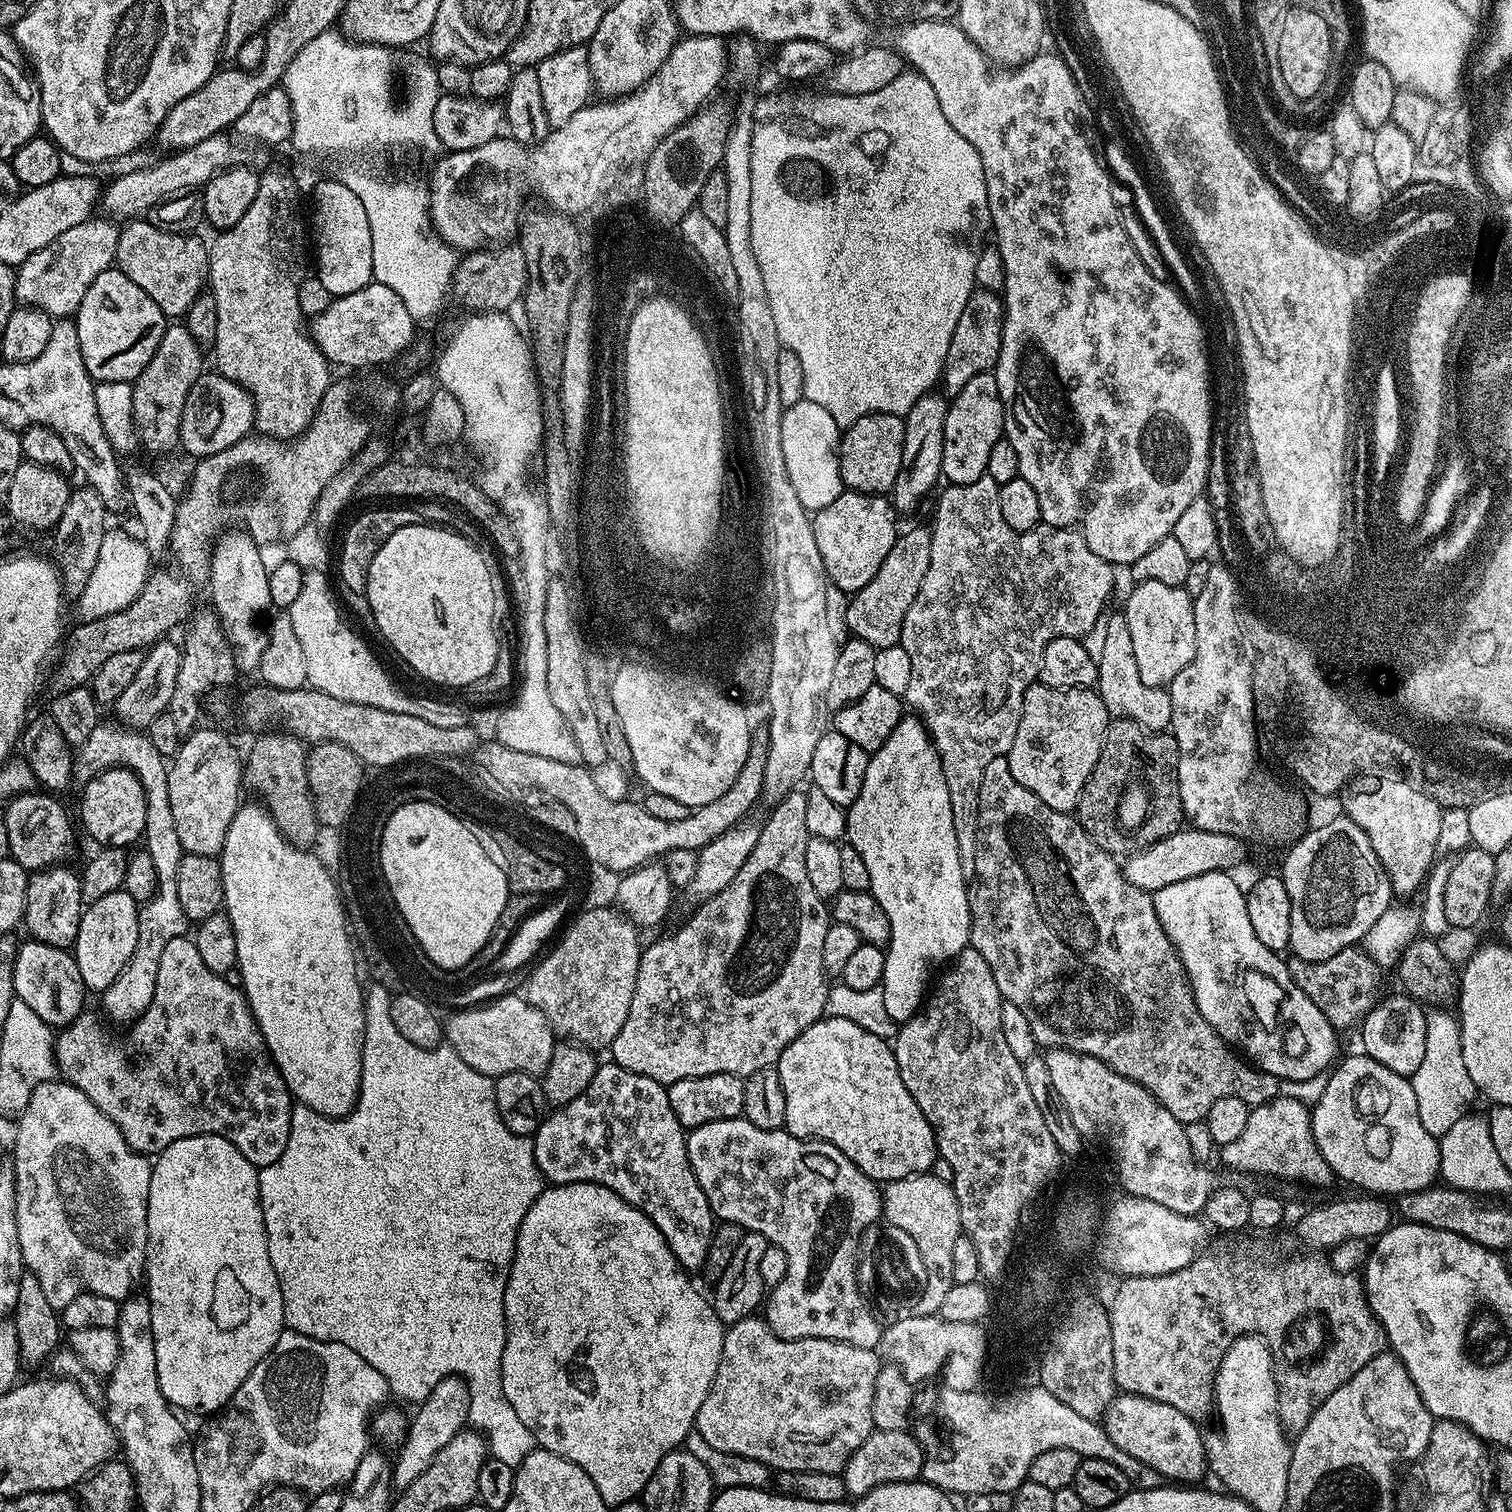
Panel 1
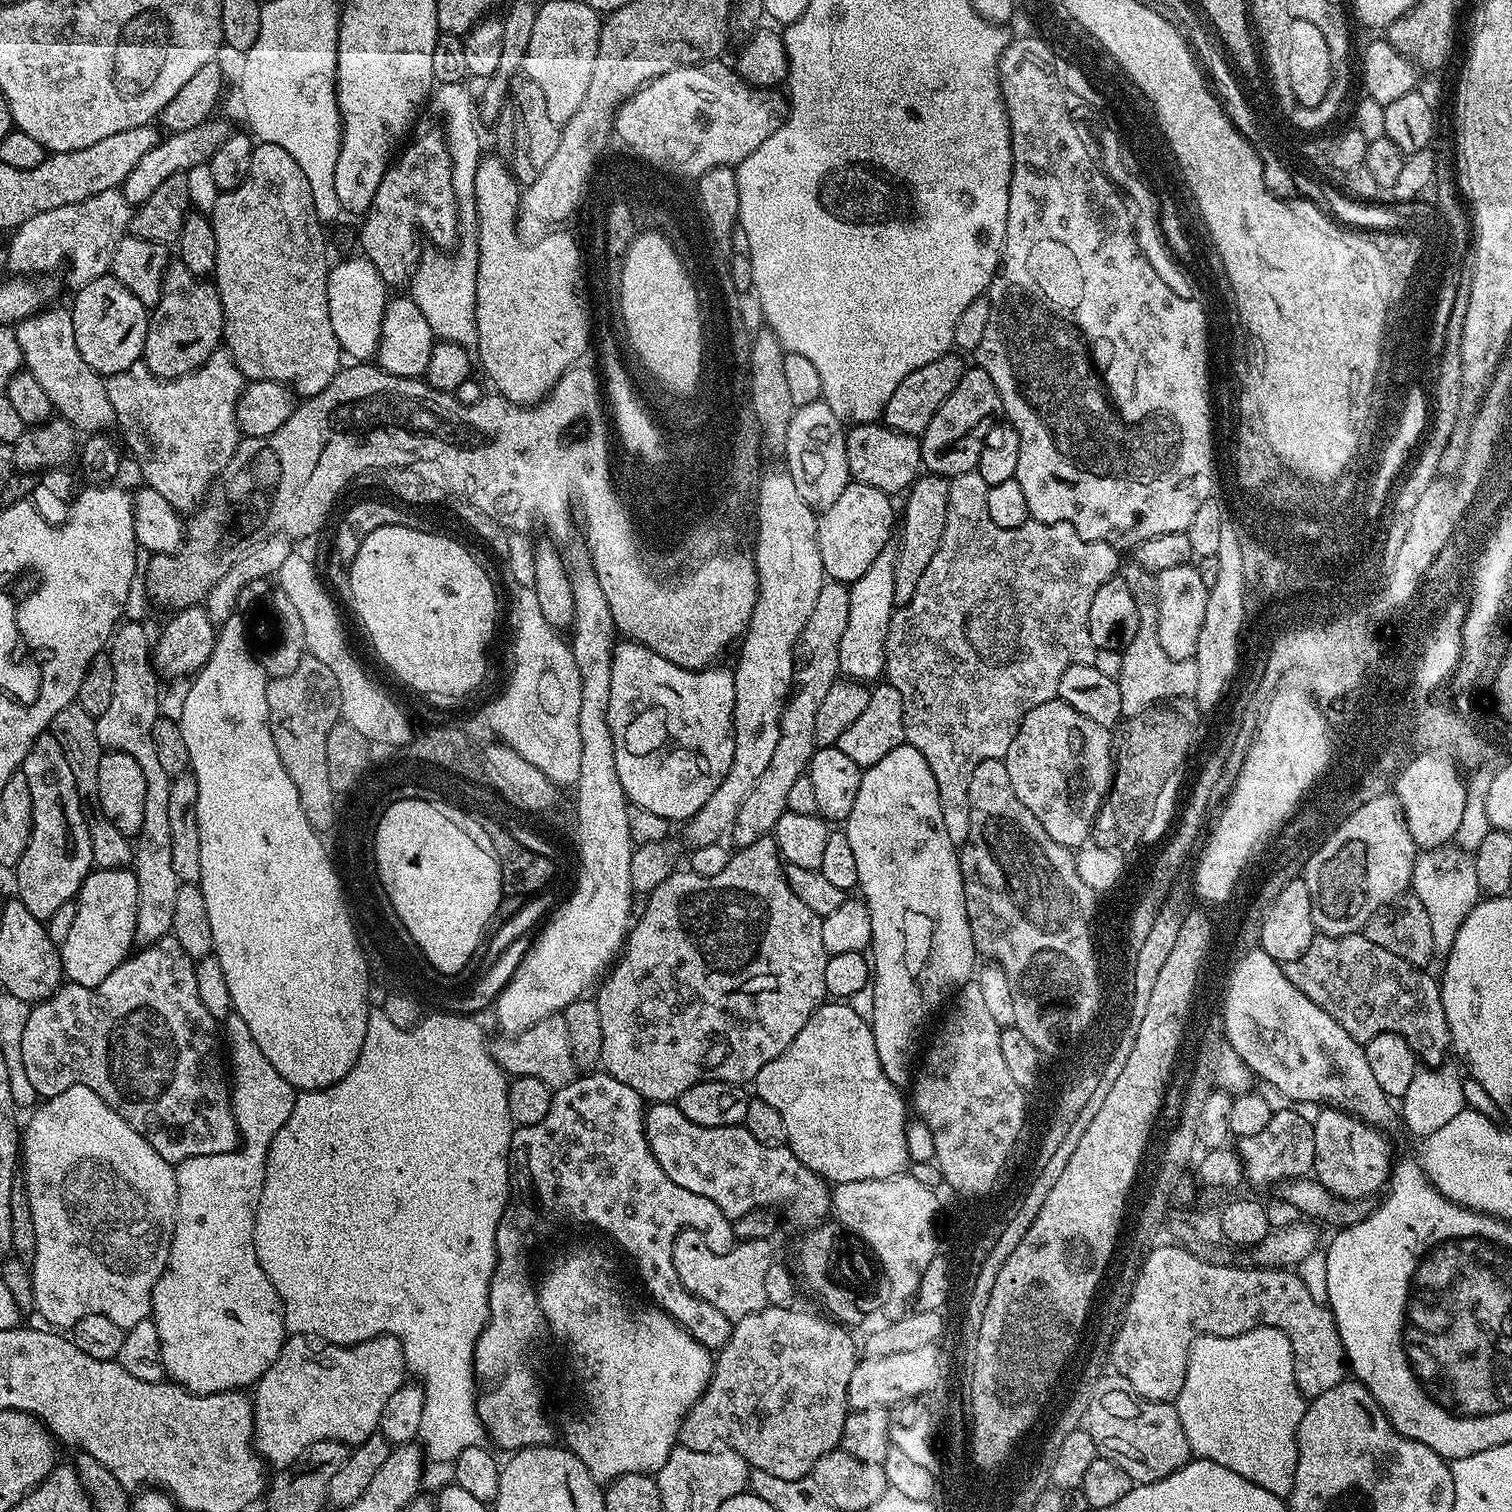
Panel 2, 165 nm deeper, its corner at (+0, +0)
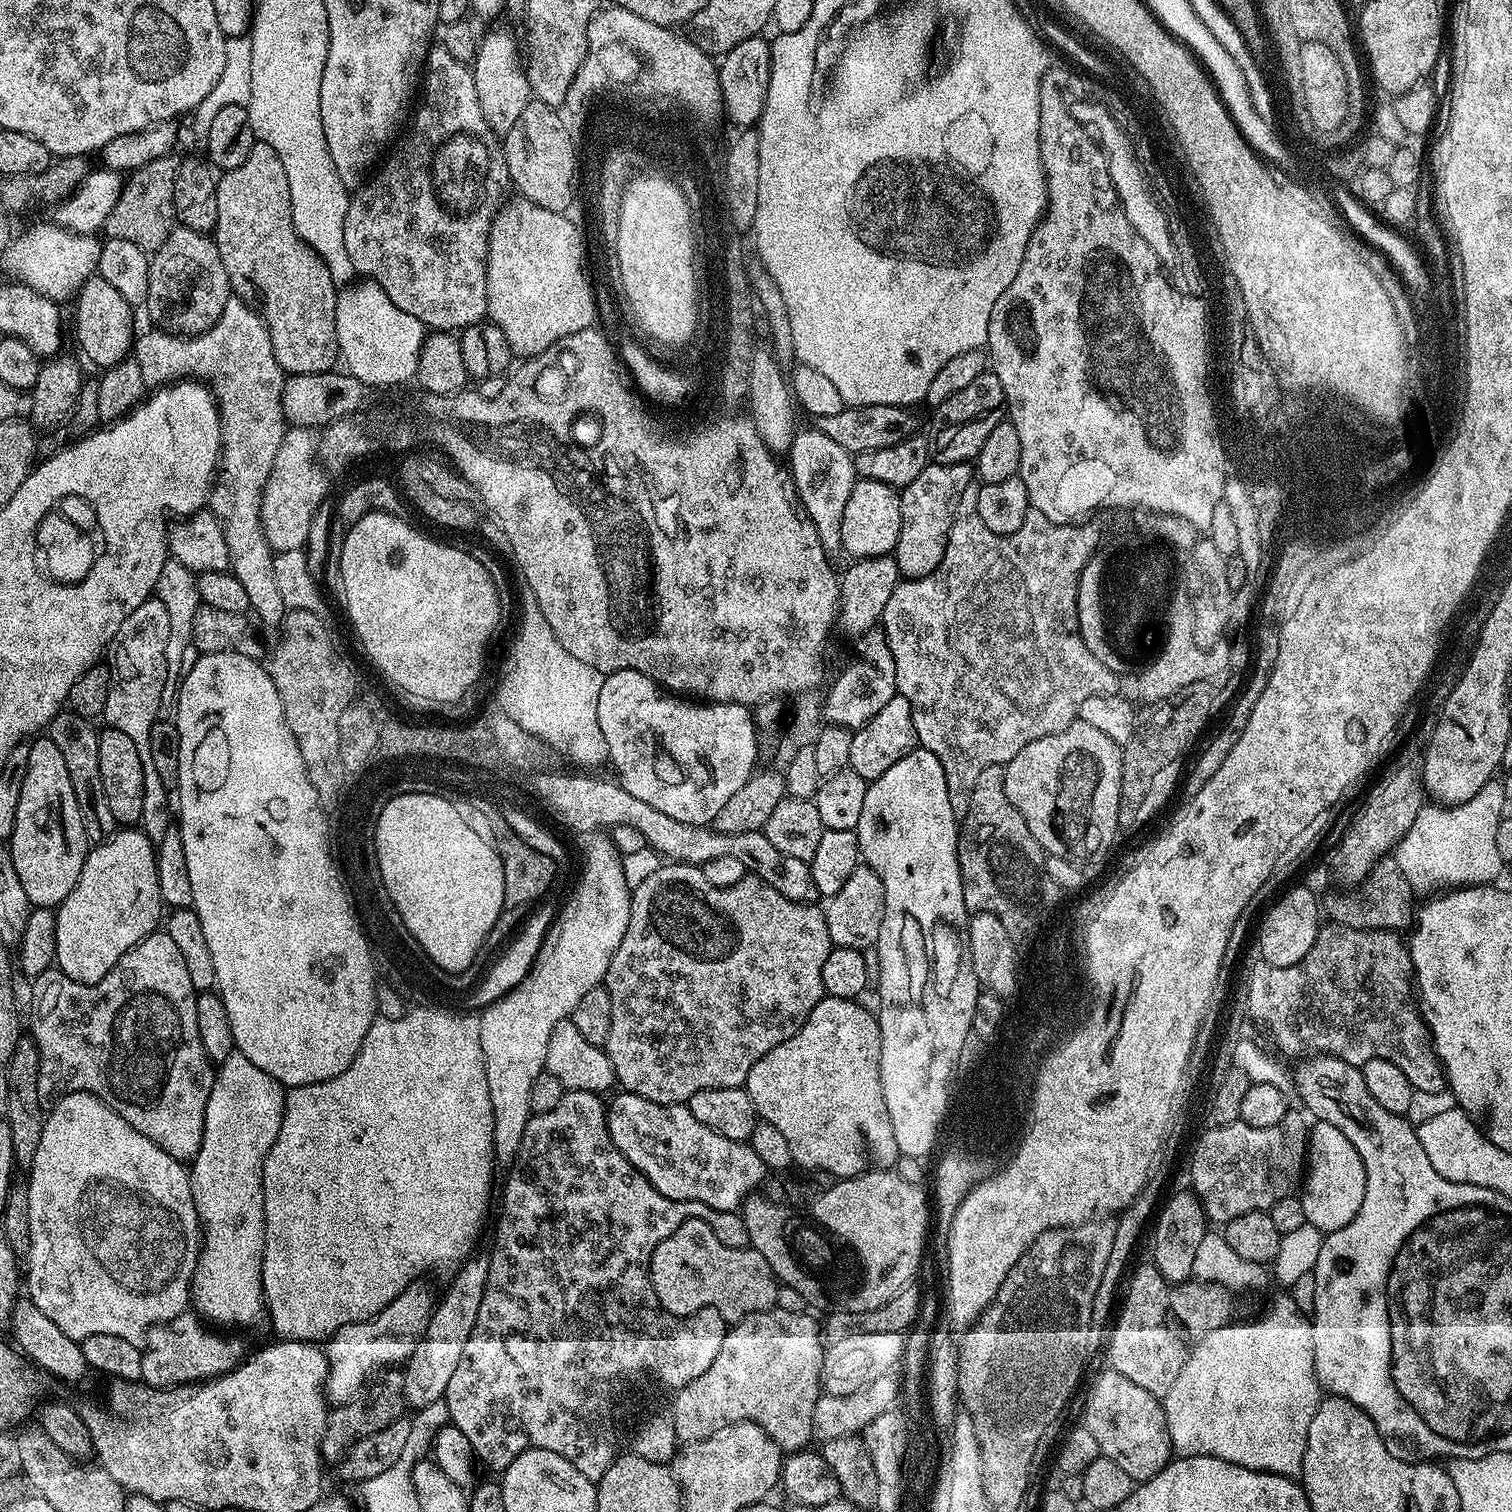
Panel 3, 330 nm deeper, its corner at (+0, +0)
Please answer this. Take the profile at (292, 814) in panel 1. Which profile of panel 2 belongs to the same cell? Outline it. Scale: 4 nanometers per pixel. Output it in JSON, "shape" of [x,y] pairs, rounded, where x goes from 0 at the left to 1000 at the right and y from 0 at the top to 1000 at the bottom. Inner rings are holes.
{"shape":[[[202,433],[195,444],[189,448],[178,449],[176,467],[181,493],[184,496],[184,501],[187,501],[187,507],[189,507],[189,512],[192,512],[192,516],[197,522],[200,538],[202,538],[205,546],[210,551],[216,551],[220,549],[220,521],[218,509],[216,507],[216,488],[226,476],[224,448],[221,448],[221,443],[218,443],[218,440]]]}

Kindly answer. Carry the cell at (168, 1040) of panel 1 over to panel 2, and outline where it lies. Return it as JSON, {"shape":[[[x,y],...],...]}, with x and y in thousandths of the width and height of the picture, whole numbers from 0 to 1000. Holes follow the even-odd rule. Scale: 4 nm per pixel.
{"shape":[[[112,618],[104,623],[93,626],[92,629],[81,636],[78,642],[75,642],[75,644],[73,644],[73,647],[70,647],[70,649],[67,649],[63,653],[58,653],[54,651],[45,649],[39,653],[32,661],[21,664],[20,673],[17,673],[17,679],[15,681],[15,705],[17,705],[17,711],[19,712],[24,726],[26,726],[38,725],[41,724],[41,721],[50,717],[60,718],[60,721],[62,721],[65,726],[71,729],[81,741],[86,742],[86,745],[89,745],[89,747],[91,747],[91,750],[94,750],[94,753],[97,753],[97,755],[99,755],[99,758],[102,758],[102,761],[104,761],[104,763],[107,763],[107,766],[110,766],[114,771],[126,765],[155,762],[159,759],[160,751],[159,751],[159,746],[156,744],[157,738],[155,735],[154,728],[152,727],[152,717],[149,714],[149,707],[148,709],[146,707],[147,690],[144,685],[144,688],[143,688],[143,685],[140,683],[142,680],[144,682],[144,676],[139,671],[139,668],[136,668],[136,665],[134,664],[134,660],[131,660],[130,638],[127,633],[124,632],[123,628],[120,627],[120,623],[118,623],[118,620]]]}

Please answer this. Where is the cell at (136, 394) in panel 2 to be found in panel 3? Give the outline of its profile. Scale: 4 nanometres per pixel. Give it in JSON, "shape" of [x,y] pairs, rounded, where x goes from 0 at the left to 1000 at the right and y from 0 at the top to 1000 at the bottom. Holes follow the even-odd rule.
{"shape":[[[152,197],[144,213],[142,213],[142,216],[139,216],[136,220],[132,220],[130,222],[120,222],[108,218],[101,219],[103,220],[95,220],[93,222],[92,220],[89,225],[89,237],[91,242],[94,242],[96,255],[108,255],[122,250],[132,250],[140,257],[140,262],[146,271],[146,306],[137,335],[147,348],[147,353],[149,353],[149,361],[153,369],[152,377],[163,390],[165,403],[172,407],[187,408],[189,403],[181,382],[181,366],[173,351],[172,333],[176,316],[179,316],[179,308],[181,308],[181,300],[184,300],[184,295],[187,295],[189,285],[187,269],[189,247],[187,242],[184,242],[184,237],[181,237],[181,229],[179,229],[179,221],[175,214],[175,210],[162,198]]]}

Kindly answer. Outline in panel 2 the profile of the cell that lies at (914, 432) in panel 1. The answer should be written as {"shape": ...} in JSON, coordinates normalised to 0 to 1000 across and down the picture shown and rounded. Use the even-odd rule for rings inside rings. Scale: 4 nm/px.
{"shape":[[[589,358],[578,369],[578,372],[562,387],[562,407],[560,408],[560,417],[557,417],[557,425],[554,425],[554,438],[556,445],[567,451],[579,451],[585,444],[585,431],[589,417],[590,405],[593,401],[591,398],[591,377],[594,374],[595,362]]]}

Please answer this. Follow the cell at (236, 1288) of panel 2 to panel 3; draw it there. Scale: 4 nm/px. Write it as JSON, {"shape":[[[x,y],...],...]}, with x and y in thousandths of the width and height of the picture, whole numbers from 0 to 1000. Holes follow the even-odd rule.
{"shape":[[[153,696],[152,700],[149,700],[149,702],[143,706],[143,715],[139,721],[139,729],[136,729],[134,758],[130,767],[126,770],[128,798],[131,800],[134,813],[134,825],[127,843],[126,862],[136,874],[141,876],[157,876],[159,878],[164,878],[176,868],[173,851],[176,819],[175,769],[187,745],[188,724],[188,718],[179,713],[176,708],[171,708],[171,705],[168,705],[168,702],[165,702],[165,700],[163,700],[159,696]]]}

